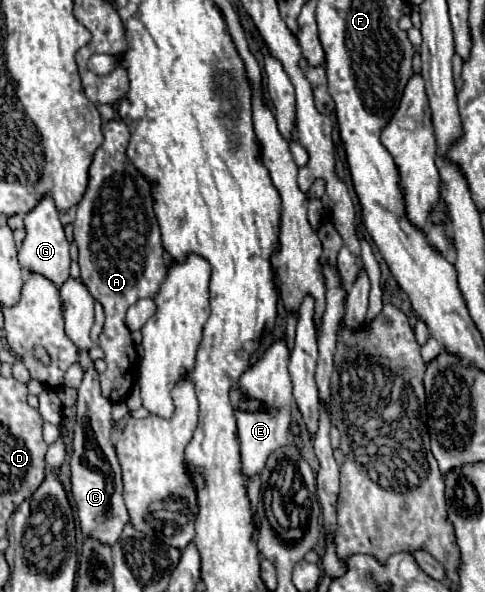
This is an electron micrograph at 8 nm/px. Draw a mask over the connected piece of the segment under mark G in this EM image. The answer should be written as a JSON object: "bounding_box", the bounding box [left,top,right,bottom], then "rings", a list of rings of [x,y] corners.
{"bounding_box":[18,197,70,287],"rings":[[[44,197],[30,213],[24,215],[26,223],[26,239],[18,251],[18,261],[26,273],[38,273],[50,279],[56,287],[62,287],[62,283],[70,277],[70,255],[66,241],[64,227],[58,219],[58,211],[54,207],[54,201],[50,197]]]}

